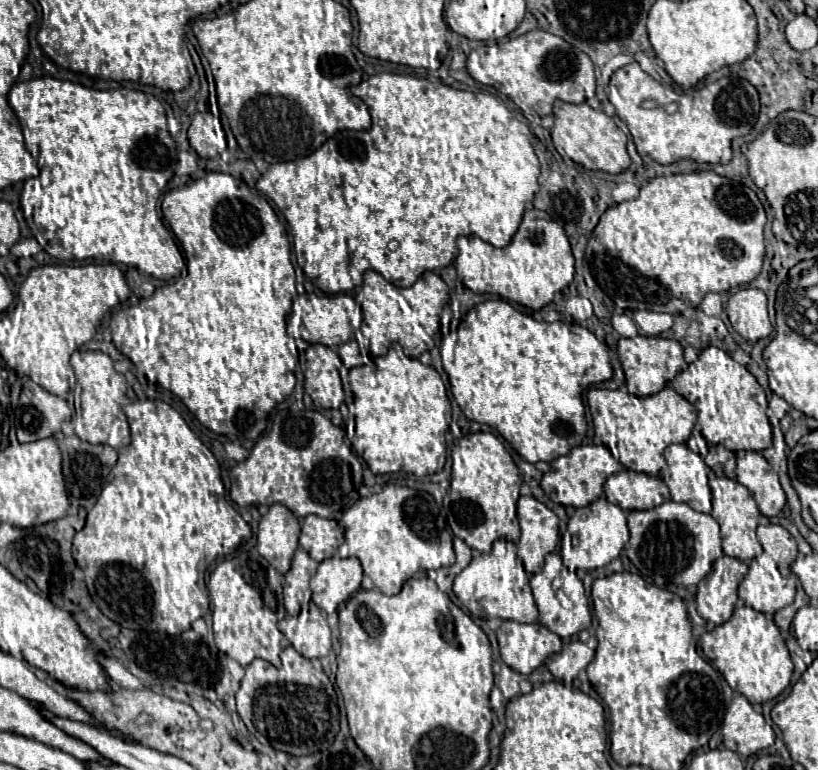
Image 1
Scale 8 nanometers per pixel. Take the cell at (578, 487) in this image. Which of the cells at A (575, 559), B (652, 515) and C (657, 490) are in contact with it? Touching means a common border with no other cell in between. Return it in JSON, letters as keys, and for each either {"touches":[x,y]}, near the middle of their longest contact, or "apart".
{"A":{"touches":[589,503]},"B":"apart","C":{"touches":[607,479]}}

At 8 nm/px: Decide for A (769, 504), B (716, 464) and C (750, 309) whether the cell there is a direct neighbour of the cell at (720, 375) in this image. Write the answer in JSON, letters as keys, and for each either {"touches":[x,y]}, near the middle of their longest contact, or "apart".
{"A":{"touches":[749,450]},"B":{"touches":[724,447]},"C":"apart"}

